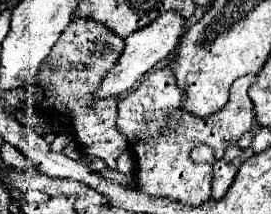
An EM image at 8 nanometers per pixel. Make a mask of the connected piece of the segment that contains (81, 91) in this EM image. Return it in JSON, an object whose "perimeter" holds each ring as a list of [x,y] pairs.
{"perimeter":[[[75,17],[69,27],[65,29],[65,35],[59,37],[59,41],[53,45],[53,51],[49,53],[49,59],[45,59],[45,63],[41,65],[41,71],[37,73],[37,77],[33,77],[25,86],[29,97],[26,102],[29,105],[29,99],[35,99],[35,107],[42,111],[49,111],[56,115],[64,115],[67,111],[67,117],[73,125],[73,133],[77,137],[77,143],[81,145],[85,155],[97,157],[101,161],[105,161],[105,165],[109,169],[117,169],[117,157],[125,151],[125,137],[117,131],[115,119],[117,119],[117,101],[119,97],[109,97],[109,99],[95,99],[95,91],[101,85],[101,79],[105,79],[105,75],[109,73],[109,67],[113,67],[113,63],[117,63],[117,59],[121,57],[121,51],[125,49],[125,41],[119,35],[113,35],[113,31],[109,31],[105,25],[101,23],[93,23],[93,19],[85,19],[85,17]]]}

